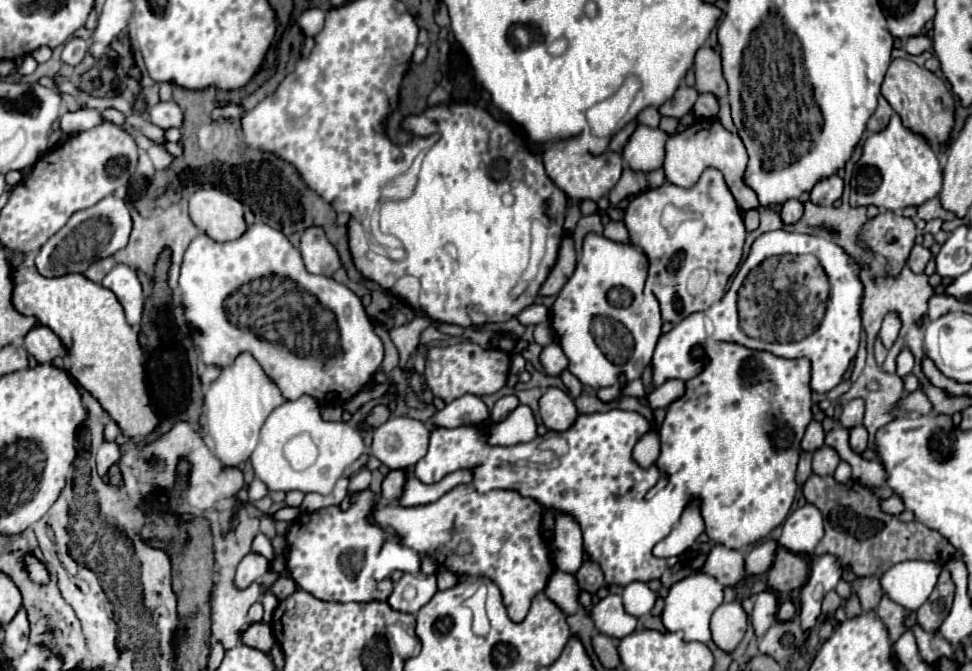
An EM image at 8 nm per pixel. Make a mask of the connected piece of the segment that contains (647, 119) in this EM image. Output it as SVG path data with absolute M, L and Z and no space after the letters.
M645 108L645 110L637 116L637 122L639 122L639 124L653 126L653 128L659 124L659 120L661 120L661 114L659 114L657 108Z

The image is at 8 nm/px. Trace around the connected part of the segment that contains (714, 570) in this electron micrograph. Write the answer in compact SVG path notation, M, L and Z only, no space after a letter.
M715 546L707 554L707 562L701 572L715 576L723 586L735 586L747 576L745 558L739 550L729 550L725 546Z

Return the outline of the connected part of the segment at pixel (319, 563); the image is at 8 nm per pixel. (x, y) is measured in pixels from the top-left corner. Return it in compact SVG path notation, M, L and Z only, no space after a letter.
M365 488L351 494L351 506L347 510L329 506L313 514L301 514L291 522L287 532L287 570L299 588L319 600L335 602L369 602L389 598L393 580L385 578L377 582L371 566L377 558L377 550L381 550L381 542L387 538L385 530L373 522L375 506L375 494Z

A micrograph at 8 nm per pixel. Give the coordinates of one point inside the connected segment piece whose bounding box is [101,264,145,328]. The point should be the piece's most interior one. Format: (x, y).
(123, 281)

